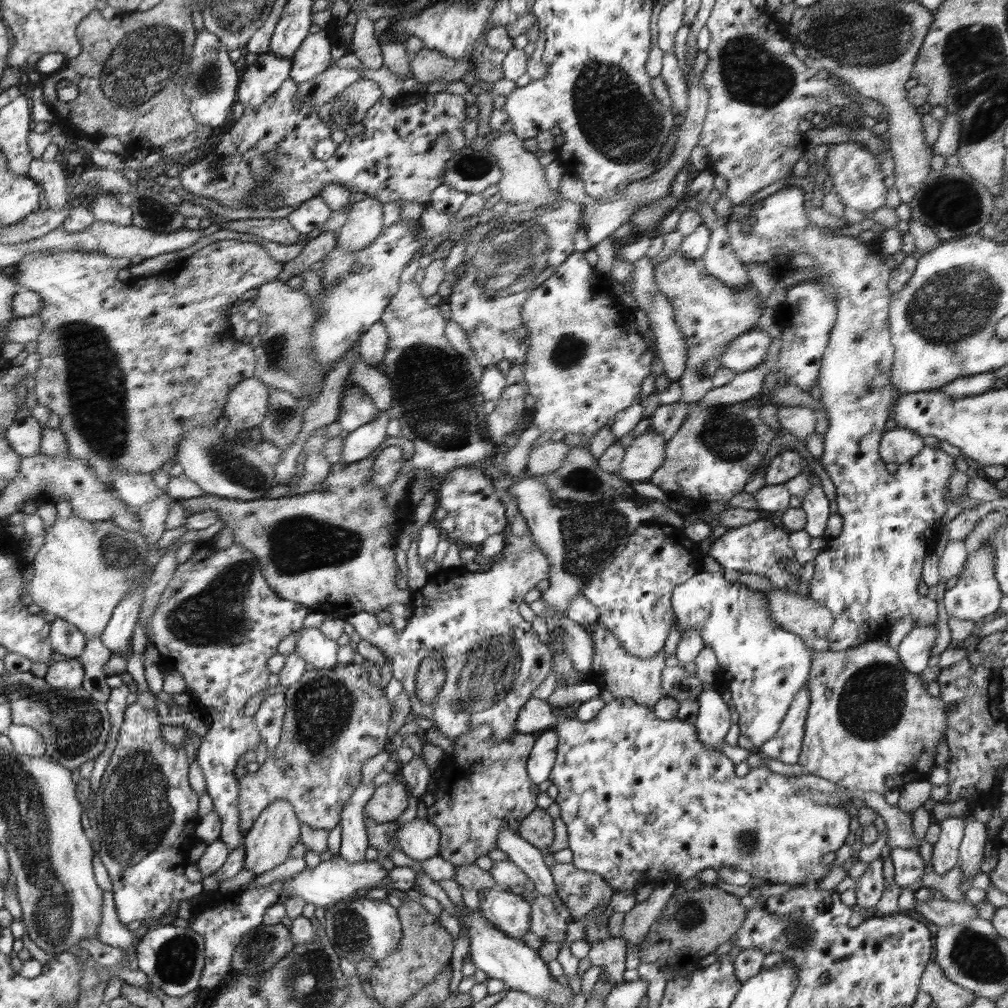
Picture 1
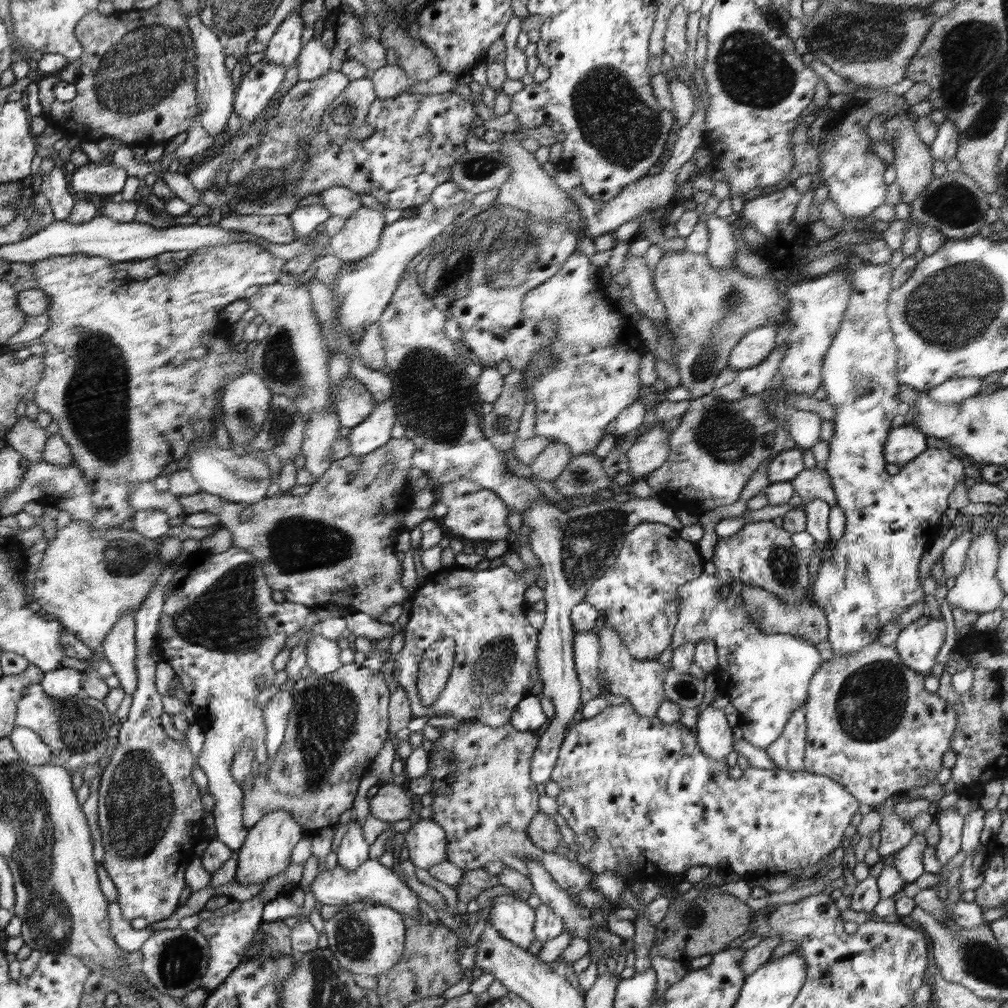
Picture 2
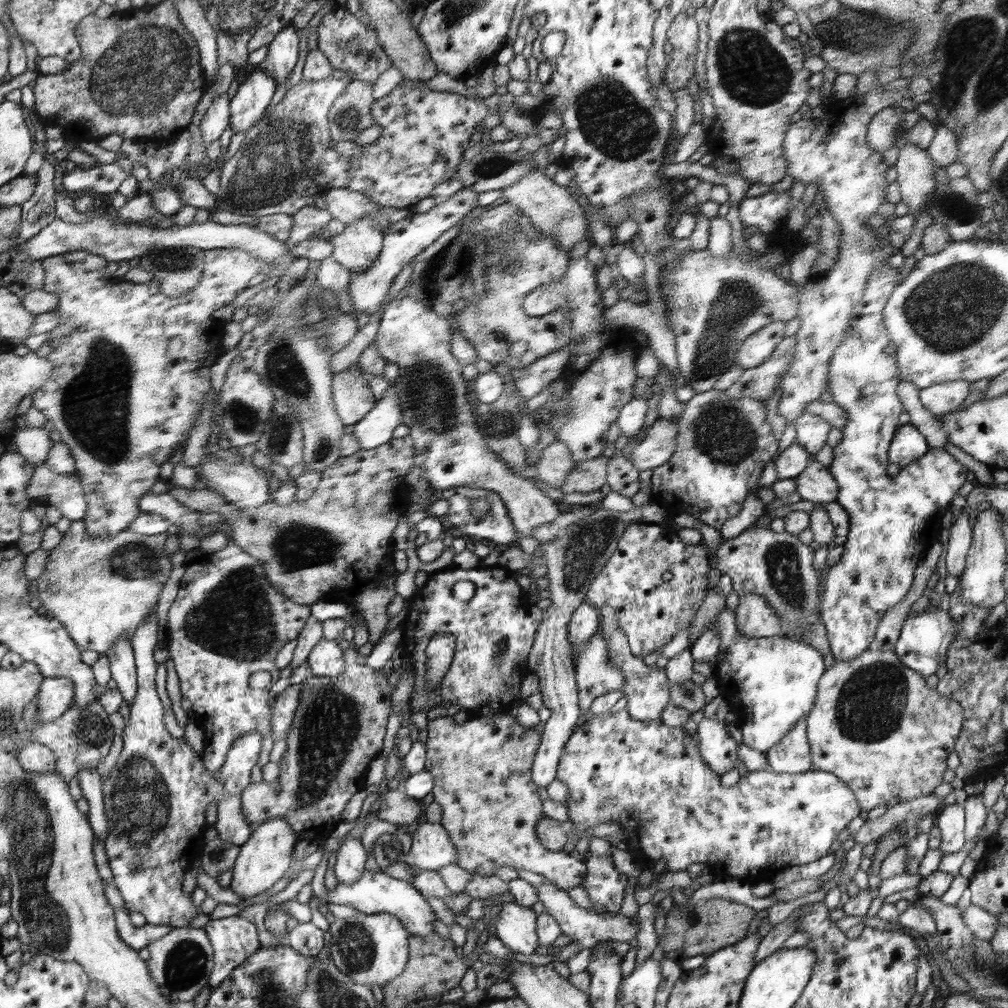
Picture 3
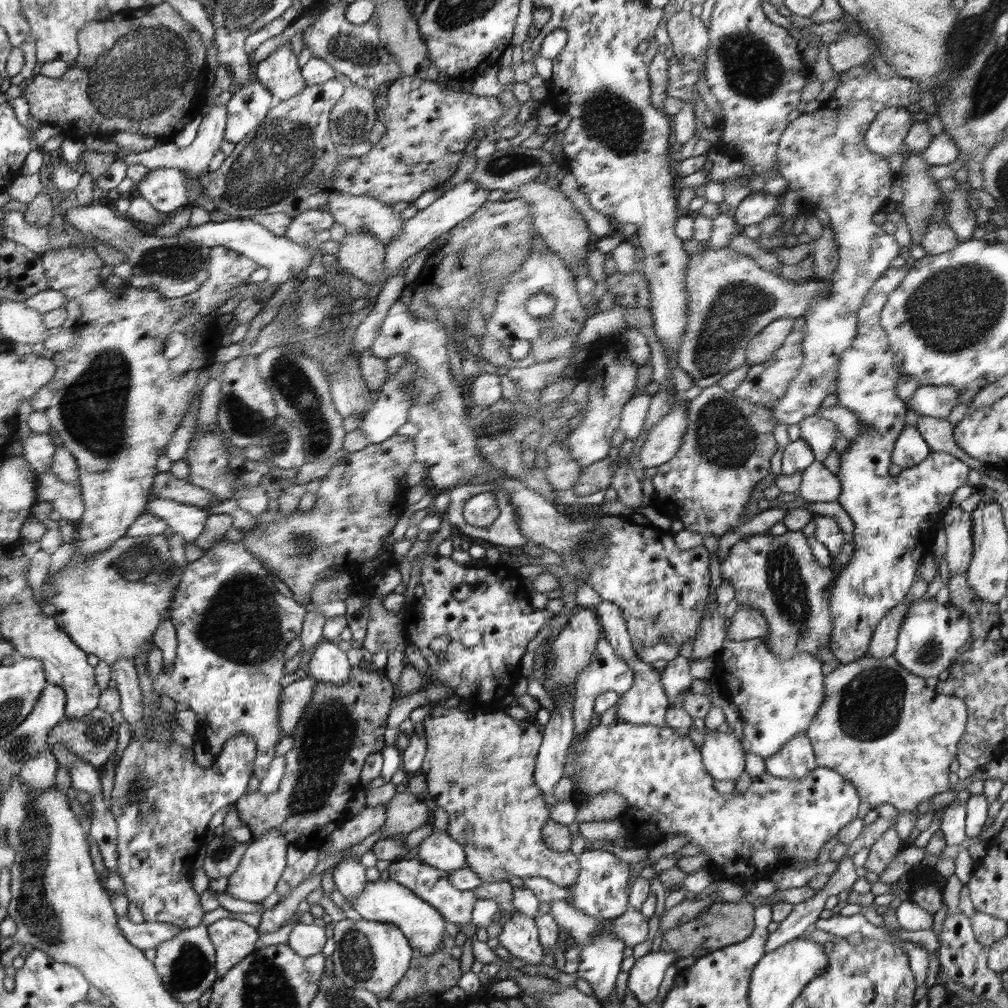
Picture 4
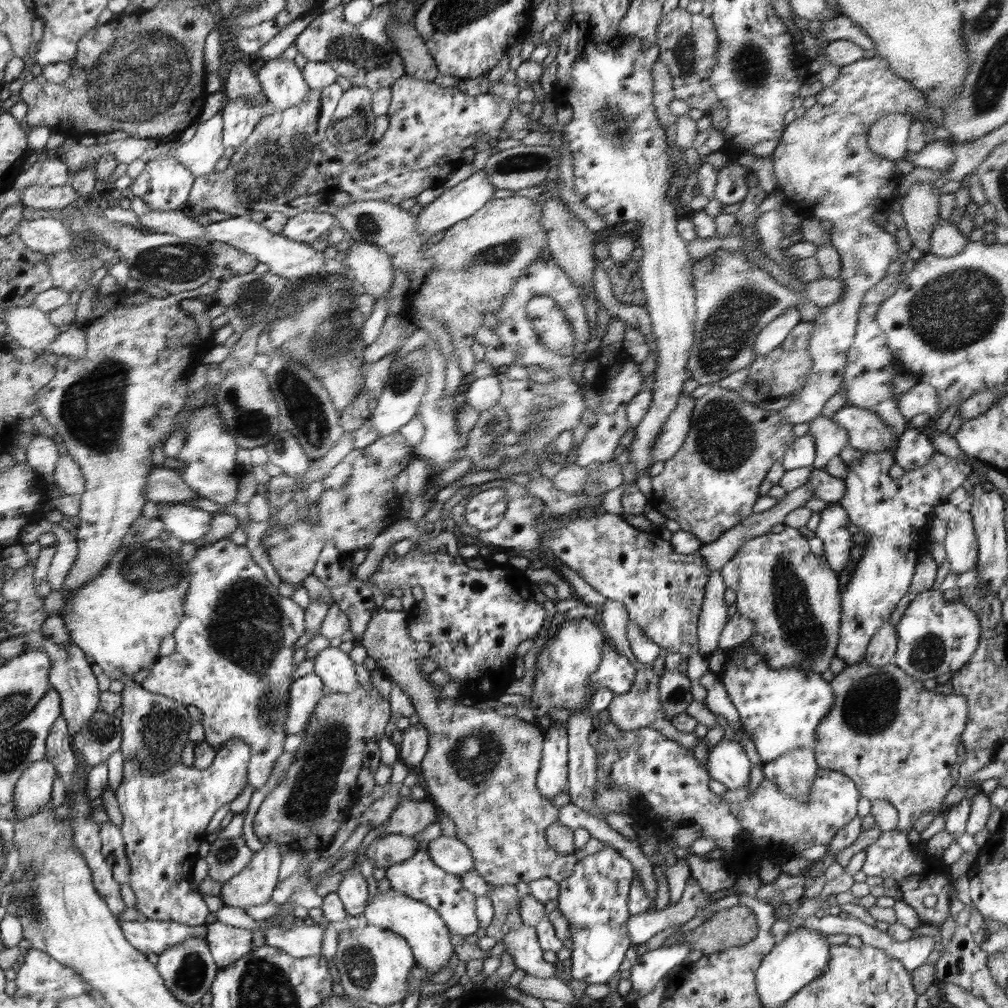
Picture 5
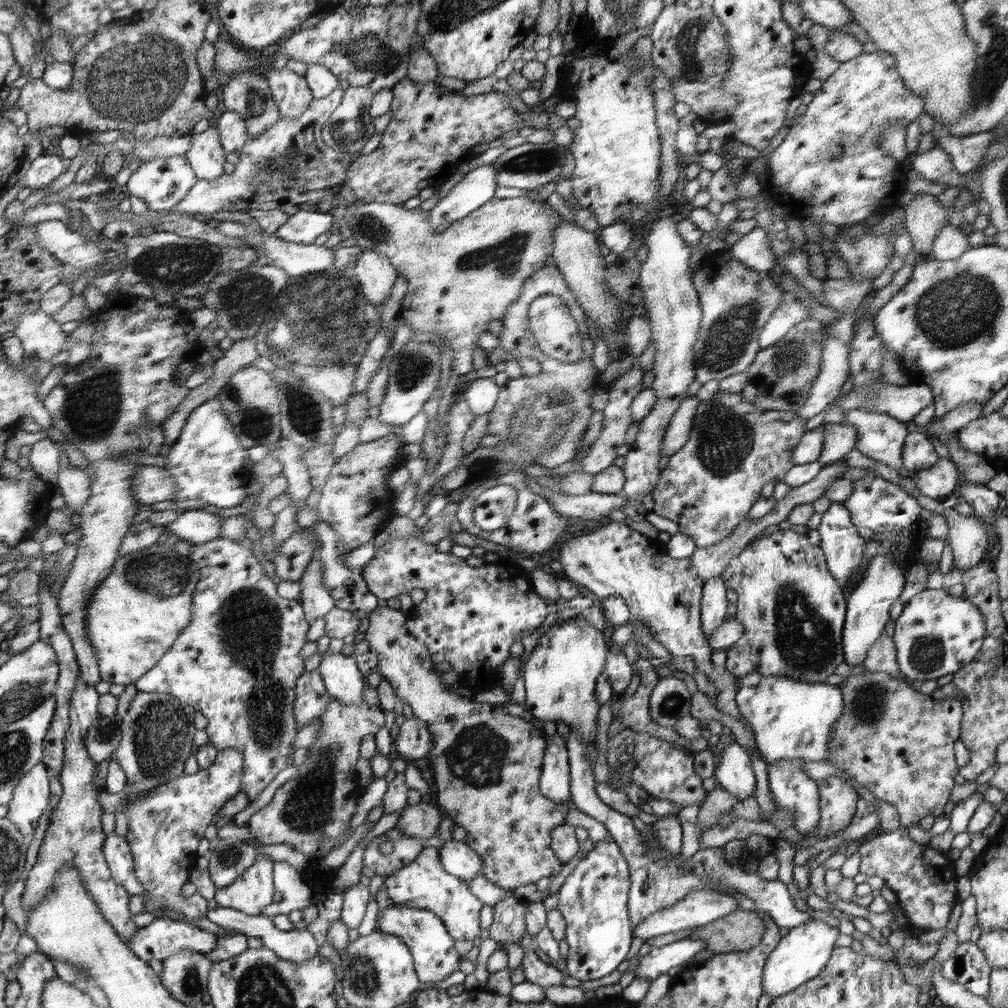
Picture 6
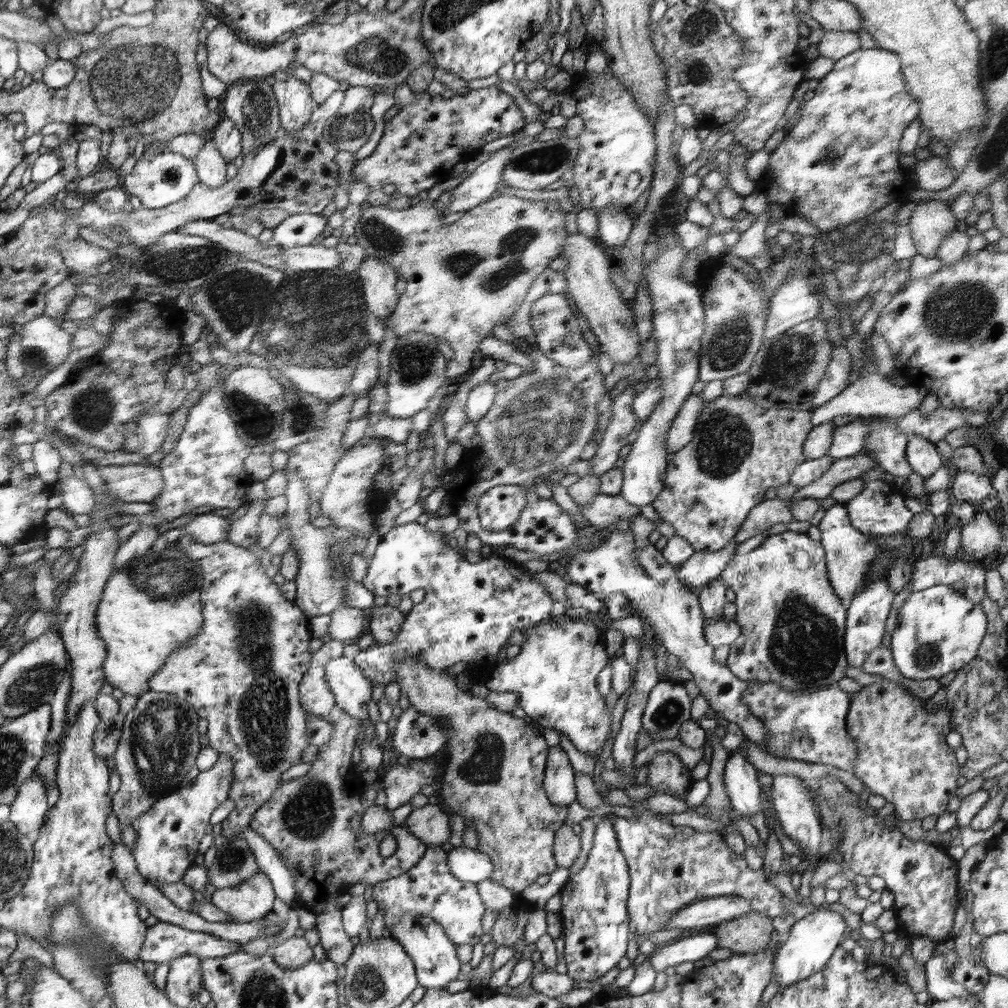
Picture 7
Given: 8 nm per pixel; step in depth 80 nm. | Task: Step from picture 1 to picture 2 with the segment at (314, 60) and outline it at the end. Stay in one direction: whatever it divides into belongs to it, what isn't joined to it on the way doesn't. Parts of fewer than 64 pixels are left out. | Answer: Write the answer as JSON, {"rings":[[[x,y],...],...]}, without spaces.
{"rings":[[[321,37],[304,41],[296,63],[299,70],[298,81],[320,78],[335,67],[330,51],[324,46]]]}

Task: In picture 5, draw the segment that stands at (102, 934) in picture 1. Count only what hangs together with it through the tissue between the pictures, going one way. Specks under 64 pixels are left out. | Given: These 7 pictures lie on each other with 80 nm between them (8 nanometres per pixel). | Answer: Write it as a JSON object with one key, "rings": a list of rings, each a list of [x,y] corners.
{"rings":[[[144,920],[138,922],[121,922],[125,936],[134,948],[148,954],[160,955],[175,944],[184,942],[187,938],[197,934],[205,938],[207,928],[202,926],[188,926],[172,921]]]}

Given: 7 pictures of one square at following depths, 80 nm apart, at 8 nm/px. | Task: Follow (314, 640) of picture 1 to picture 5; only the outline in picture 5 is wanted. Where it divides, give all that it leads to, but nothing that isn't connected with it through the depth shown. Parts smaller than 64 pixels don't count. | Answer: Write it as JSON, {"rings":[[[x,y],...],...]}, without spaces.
{"rings":[[[329,646],[320,651],[313,661],[313,673],[321,678],[325,694],[350,694],[359,685],[354,662],[346,652]]]}

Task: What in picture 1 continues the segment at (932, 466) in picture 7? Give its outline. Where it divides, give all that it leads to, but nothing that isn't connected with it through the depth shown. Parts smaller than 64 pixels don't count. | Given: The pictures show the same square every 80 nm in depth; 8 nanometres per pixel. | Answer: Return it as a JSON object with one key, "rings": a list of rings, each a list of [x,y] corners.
{"rings":[[[894,428],[884,432],[879,444],[879,453],[885,463],[904,464],[924,448],[923,438],[906,428]]]}

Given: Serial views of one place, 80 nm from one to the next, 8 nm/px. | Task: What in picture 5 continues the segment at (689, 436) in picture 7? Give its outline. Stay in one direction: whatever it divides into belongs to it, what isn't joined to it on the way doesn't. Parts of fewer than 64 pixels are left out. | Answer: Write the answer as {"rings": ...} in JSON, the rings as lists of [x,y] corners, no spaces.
{"rings":[[[682,395],[678,398],[678,405],[662,426],[662,431],[656,439],[656,443],[653,444],[651,450],[653,464],[670,460],[671,456],[682,448],[690,433],[694,400],[690,395]]]}

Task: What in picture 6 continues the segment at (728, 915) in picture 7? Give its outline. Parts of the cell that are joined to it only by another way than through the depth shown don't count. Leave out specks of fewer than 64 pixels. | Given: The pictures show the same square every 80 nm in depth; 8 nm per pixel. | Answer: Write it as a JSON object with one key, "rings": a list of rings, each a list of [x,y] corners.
{"rings":[[[696,888],[696,890],[690,891],[684,899],[680,900],[680,903],[664,908],[662,911],[656,912],[656,915],[639,922],[637,926],[634,926],[633,936],[647,940],[653,936],[662,936],[662,934],[678,932],[678,930],[690,928],[690,926],[706,926],[711,922],[724,918],[725,915],[732,913],[732,911],[739,910],[739,907],[740,904],[738,904],[738,900],[736,900],[734,896],[720,894],[712,890],[700,891]]]}

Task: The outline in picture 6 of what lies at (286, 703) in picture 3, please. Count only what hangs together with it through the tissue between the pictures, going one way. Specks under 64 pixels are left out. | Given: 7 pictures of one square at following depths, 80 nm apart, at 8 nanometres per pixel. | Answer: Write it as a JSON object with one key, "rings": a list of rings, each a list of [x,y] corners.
{"rings":[[[317,669],[306,672],[297,680],[295,692],[295,717],[300,728],[310,724],[314,718],[320,717],[327,709],[329,701],[333,699]]]}

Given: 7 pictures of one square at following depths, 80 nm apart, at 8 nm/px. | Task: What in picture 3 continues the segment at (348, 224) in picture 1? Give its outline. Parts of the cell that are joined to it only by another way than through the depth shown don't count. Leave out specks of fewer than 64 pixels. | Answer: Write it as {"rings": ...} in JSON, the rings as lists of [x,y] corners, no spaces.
{"rings":[[[371,215],[355,220],[352,224],[346,226],[340,234],[327,238],[334,247],[331,257],[340,266],[352,273],[366,270],[373,265],[373,262],[379,257],[382,250],[384,235],[377,229],[375,216]]]}

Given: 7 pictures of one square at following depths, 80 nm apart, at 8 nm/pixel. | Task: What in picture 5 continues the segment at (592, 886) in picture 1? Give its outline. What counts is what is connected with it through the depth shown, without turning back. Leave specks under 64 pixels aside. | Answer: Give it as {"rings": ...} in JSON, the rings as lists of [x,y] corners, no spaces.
{"rings":[[[377,606],[371,614],[364,635],[357,641],[367,650],[367,656],[374,658],[378,668],[398,684],[409,701],[420,722],[428,730],[429,750],[422,759],[420,772],[424,778],[427,798],[456,825],[456,838],[472,854],[474,871],[478,872],[492,886],[530,883],[540,878],[550,878],[560,884],[574,874],[577,860],[572,855],[562,856],[546,842],[546,830],[559,820],[559,807],[541,795],[537,787],[537,774],[541,765],[544,734],[534,722],[524,721],[516,715],[501,716],[493,708],[476,708],[470,699],[458,702],[456,699],[440,697],[440,687],[420,671],[420,662],[429,658],[432,646],[408,637],[408,617]]]}

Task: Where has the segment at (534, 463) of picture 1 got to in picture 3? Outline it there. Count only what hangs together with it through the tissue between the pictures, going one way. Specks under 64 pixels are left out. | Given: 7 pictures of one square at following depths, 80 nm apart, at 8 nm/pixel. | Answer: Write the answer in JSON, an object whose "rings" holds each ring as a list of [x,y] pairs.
{"rings":[[[555,441],[543,450],[536,465],[538,479],[551,488],[560,489],[566,477],[575,469],[575,460],[570,449],[562,442]]]}

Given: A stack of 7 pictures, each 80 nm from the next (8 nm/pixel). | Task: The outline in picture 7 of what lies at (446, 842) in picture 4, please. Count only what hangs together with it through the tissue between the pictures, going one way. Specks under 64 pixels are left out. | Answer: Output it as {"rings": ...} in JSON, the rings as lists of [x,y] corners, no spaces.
{"rings":[[[448,845],[445,849],[448,854],[448,868],[458,880],[478,885],[492,877],[492,860],[486,854],[464,846],[456,848]]]}

